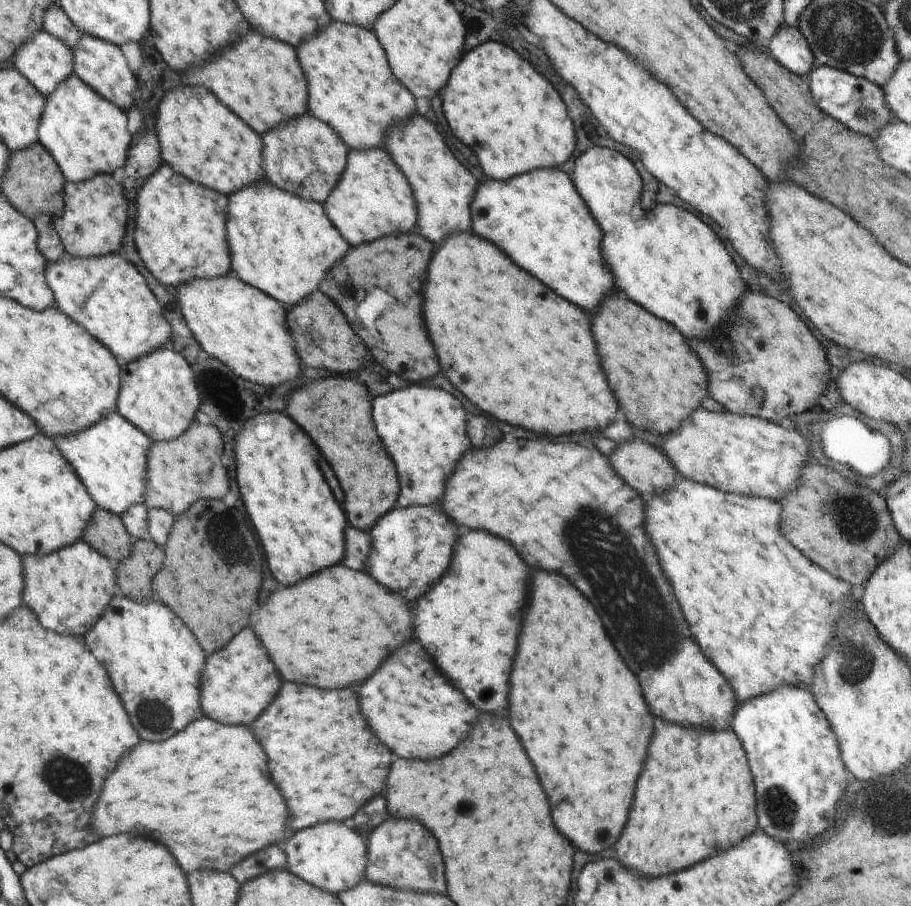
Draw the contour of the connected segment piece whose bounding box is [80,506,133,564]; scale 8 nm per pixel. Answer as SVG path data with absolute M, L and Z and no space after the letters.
M98 506L80 540L108 555L116 564L127 558L133 544L133 538L126 530L121 516Z

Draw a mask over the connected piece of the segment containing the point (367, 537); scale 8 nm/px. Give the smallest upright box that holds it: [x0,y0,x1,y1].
[342,524,374,571]

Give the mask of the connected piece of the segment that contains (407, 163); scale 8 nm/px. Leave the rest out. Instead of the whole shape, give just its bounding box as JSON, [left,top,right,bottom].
[383,113,480,247]

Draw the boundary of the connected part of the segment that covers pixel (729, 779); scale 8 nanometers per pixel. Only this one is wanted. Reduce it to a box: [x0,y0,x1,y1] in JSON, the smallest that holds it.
[615,718,759,879]

